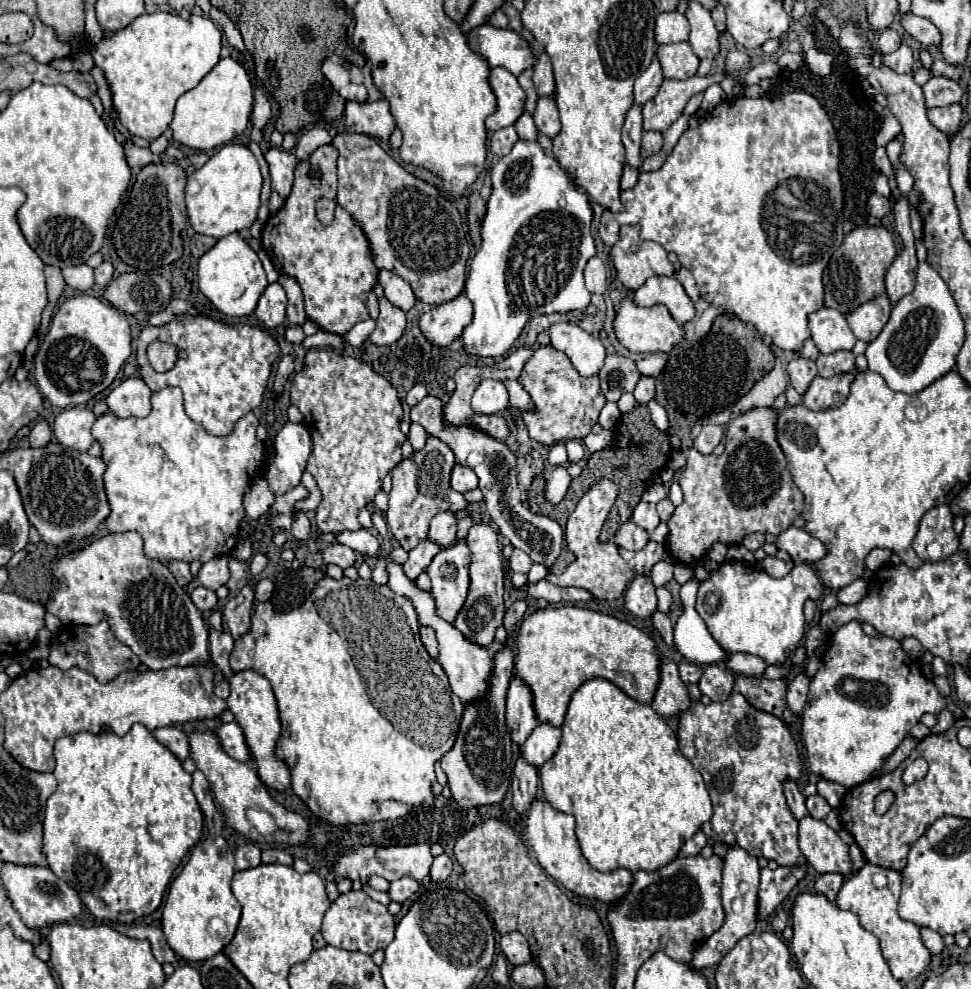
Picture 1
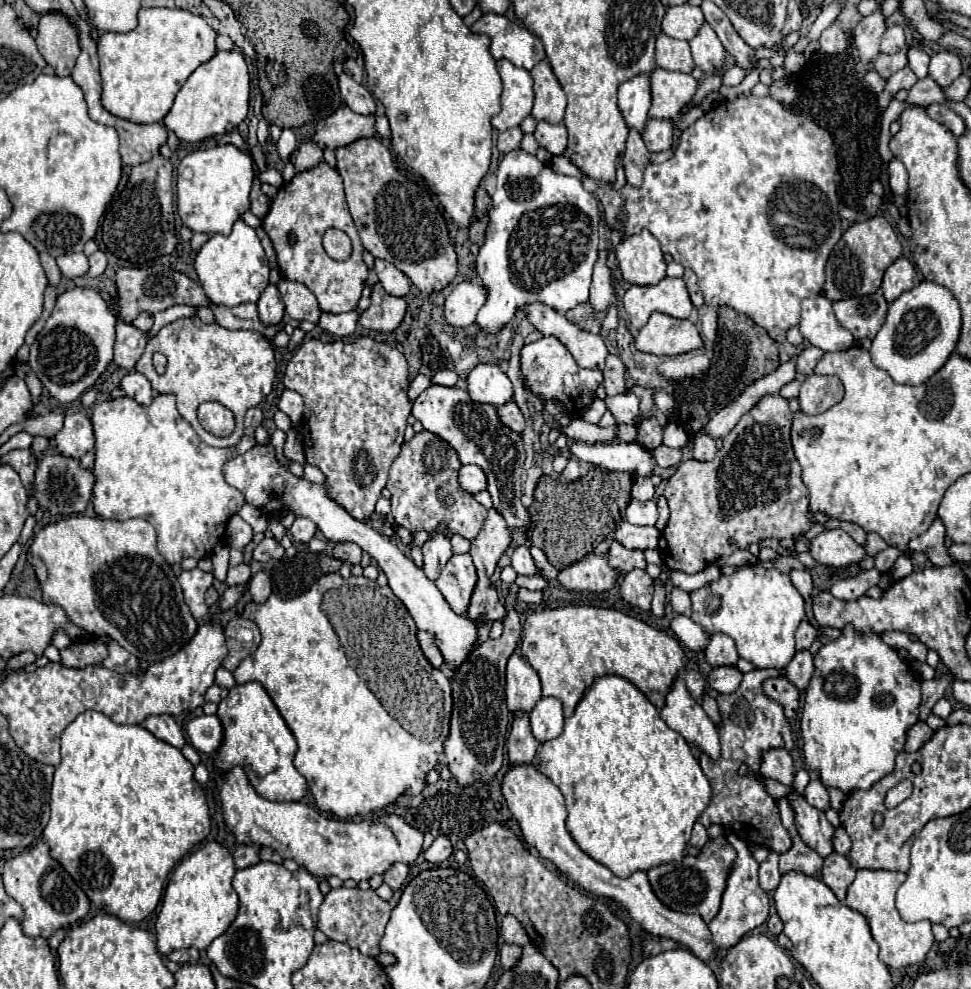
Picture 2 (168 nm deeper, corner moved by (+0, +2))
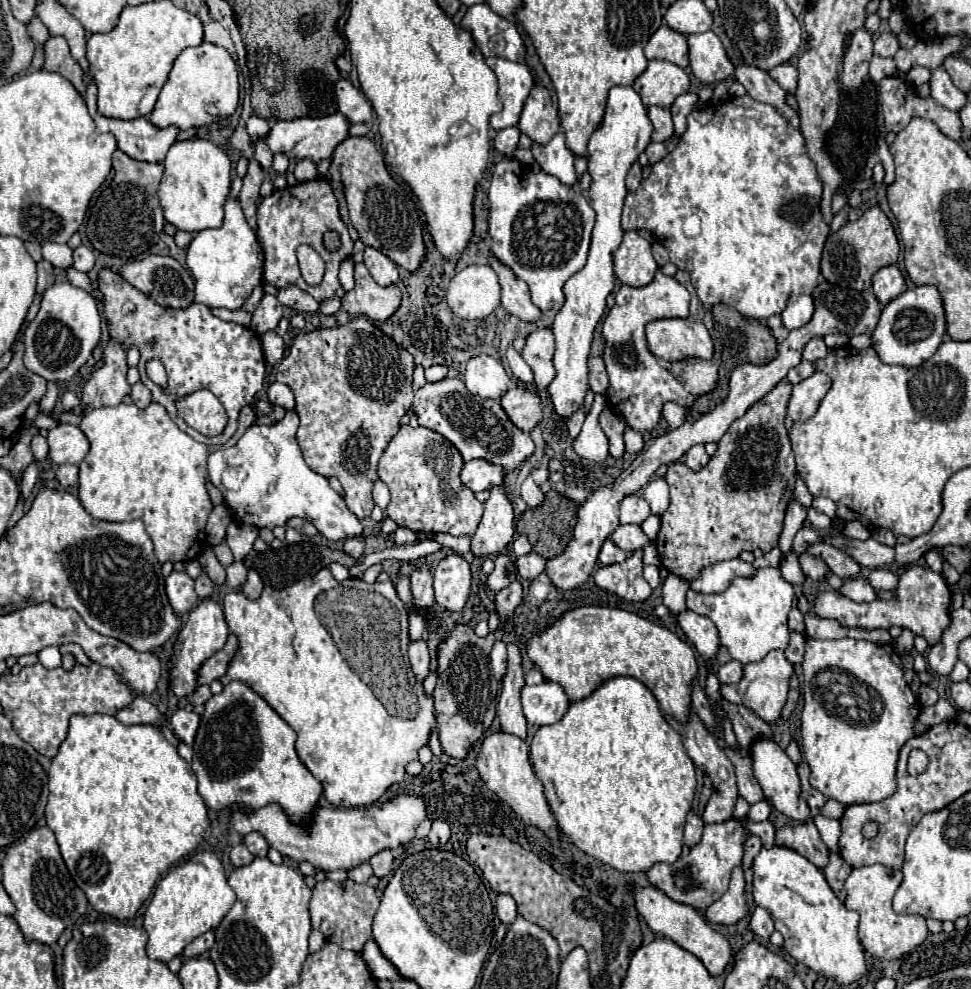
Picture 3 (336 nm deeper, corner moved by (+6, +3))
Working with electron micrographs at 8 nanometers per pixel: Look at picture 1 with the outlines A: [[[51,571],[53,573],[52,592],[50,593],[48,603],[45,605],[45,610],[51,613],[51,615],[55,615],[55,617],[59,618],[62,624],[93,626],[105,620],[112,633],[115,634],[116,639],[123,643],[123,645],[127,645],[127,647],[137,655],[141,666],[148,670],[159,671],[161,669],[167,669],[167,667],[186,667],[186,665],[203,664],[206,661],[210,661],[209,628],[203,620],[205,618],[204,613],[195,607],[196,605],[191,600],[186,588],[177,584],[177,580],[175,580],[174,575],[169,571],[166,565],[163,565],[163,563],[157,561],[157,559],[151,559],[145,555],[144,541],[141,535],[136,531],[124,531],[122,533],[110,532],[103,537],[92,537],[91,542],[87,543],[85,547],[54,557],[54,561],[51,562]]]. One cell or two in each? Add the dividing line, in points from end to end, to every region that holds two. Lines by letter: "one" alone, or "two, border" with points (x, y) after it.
A: one

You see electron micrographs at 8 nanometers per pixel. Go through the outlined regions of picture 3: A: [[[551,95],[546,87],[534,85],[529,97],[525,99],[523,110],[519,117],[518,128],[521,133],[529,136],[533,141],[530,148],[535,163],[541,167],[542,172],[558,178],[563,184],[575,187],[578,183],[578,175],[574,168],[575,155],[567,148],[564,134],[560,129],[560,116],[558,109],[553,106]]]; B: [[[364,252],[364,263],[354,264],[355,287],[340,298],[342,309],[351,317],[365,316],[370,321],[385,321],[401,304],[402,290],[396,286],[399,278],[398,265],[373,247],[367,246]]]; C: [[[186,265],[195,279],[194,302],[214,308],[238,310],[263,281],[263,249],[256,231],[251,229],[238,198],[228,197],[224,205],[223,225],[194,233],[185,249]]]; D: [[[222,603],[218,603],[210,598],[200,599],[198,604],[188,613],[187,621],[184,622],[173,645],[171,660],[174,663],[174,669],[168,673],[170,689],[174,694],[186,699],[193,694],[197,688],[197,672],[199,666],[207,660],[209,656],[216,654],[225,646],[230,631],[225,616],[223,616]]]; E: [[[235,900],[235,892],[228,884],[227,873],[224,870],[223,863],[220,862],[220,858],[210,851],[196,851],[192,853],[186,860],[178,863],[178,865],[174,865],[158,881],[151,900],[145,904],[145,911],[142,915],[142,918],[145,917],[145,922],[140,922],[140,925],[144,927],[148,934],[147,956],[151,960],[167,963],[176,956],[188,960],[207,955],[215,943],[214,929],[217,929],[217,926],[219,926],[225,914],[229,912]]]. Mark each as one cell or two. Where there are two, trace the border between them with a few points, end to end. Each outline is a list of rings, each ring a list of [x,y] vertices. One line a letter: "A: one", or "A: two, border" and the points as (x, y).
A: two, border (560, 132), (546, 143), (533, 143)
B: two, border (364, 262), (364, 266), (370, 275), (380, 285), (395, 284)
C: one
D: one
E: two, border (213, 930), (208, 929), (195, 937), (182, 950), (182, 956)

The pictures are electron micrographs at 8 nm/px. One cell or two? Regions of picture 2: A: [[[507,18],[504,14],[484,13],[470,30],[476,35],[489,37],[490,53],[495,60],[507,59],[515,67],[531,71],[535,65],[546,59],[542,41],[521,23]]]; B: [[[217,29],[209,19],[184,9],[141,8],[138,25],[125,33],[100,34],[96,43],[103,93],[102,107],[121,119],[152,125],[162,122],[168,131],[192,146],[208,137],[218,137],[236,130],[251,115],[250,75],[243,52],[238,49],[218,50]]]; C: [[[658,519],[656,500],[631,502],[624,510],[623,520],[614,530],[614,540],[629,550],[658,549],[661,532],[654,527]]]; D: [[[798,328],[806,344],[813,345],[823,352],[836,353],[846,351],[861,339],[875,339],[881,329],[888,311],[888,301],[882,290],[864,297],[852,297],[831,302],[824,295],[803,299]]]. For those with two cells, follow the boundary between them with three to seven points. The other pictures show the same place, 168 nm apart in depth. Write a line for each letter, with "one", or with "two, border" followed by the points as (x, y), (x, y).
A: one
B: two, border (217, 49), (216, 53), (207, 62), (203, 62), (178, 89), (162, 121)
C: two, border (623, 520), (633, 524), (653, 526)
D: two, border (832, 302), (832, 311), (835, 319), (850, 332), (856, 342)

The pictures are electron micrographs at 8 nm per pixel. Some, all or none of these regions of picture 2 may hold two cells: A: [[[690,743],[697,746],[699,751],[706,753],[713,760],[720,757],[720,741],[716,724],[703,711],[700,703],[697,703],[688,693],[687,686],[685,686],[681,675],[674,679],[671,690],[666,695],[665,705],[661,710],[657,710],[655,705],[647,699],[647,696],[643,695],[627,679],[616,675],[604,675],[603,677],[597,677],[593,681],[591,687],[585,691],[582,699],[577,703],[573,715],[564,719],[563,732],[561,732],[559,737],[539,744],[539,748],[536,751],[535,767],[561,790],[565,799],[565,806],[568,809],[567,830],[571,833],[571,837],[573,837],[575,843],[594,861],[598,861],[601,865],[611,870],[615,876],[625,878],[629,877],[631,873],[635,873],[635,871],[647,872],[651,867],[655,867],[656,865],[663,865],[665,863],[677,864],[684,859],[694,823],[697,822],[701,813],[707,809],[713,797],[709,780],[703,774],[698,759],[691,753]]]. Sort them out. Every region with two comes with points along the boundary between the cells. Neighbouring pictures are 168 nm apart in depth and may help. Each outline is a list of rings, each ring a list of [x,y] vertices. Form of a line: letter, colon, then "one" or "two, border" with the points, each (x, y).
A: two, border (660, 710), (660, 717), (688, 744)

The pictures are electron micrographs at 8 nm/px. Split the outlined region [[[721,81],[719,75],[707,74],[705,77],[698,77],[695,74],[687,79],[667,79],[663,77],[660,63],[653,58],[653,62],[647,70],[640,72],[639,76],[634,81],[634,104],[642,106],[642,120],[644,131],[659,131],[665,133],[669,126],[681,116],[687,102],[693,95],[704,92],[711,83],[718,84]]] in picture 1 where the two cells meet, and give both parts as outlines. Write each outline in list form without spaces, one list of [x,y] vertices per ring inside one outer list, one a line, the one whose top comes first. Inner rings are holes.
[[[653,58],[653,62],[647,70],[640,72],[639,76],[634,81],[634,104],[636,106],[643,106],[647,101],[653,99],[659,87],[663,84],[664,77],[660,63],[657,59]]]
[[[695,74],[683,80],[664,78],[657,95],[642,106],[644,131],[665,133],[681,116],[685,105],[693,95],[704,92],[711,83],[718,84],[719,81],[721,77],[712,74],[707,74],[706,77],[698,77]]]

